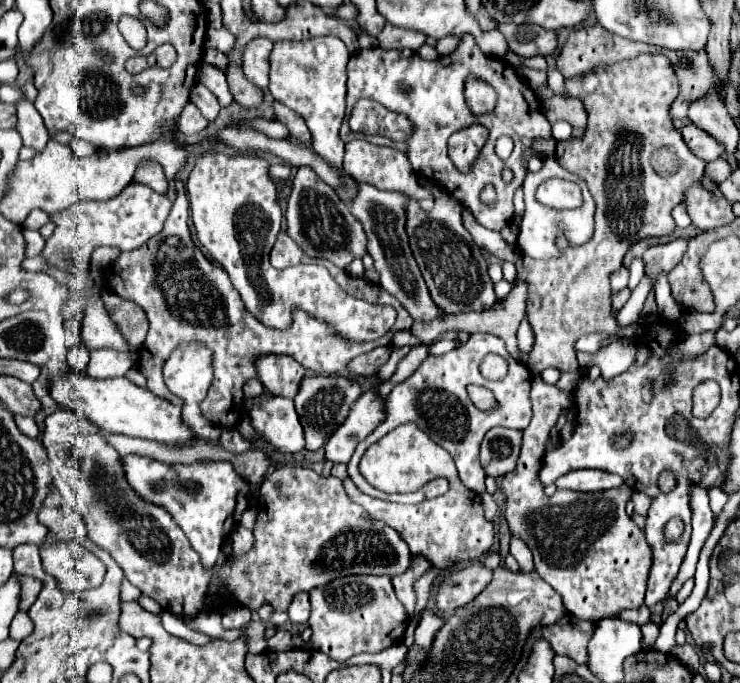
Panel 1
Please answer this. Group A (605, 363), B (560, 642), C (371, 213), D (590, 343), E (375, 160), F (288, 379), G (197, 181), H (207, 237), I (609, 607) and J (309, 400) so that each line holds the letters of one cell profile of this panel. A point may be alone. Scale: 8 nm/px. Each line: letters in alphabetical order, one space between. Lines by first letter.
A
B
C
D
E
F
G H
I
J

